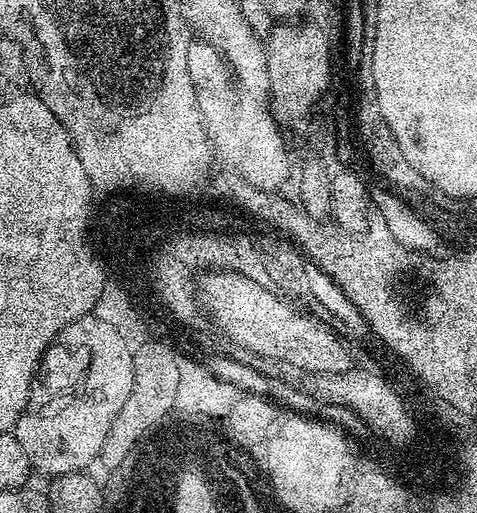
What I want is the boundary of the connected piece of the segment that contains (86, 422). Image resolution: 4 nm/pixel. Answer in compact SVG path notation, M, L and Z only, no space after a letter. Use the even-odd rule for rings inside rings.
M89 314L70 322L52 339L52 345L40 359L26 410L22 410L14 429L33 469L47 478L82 472L89 467L87 464L95 465L99 461L102 442L134 386L133 345L128 344L127 338L110 321L96 315Z

